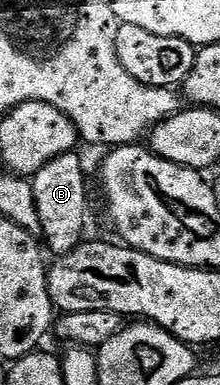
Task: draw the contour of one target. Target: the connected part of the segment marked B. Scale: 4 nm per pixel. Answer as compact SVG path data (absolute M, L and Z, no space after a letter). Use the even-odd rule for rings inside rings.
M71 151L44 163L44 167L40 167L40 171L32 177L36 211L42 228L40 237L45 248L49 252L51 249L54 255L71 253L87 236L86 212L90 209L90 201L86 198L86 169L76 154Z

